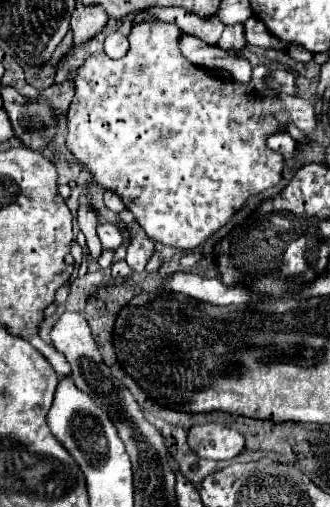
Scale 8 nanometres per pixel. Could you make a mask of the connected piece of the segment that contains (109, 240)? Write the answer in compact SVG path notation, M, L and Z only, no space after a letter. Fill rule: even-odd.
M98 224L98 236L104 250L116 250L124 242L124 232L116 224Z

